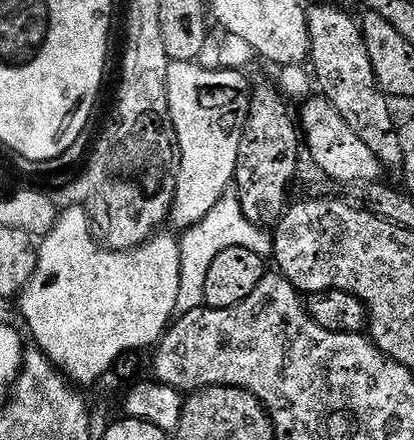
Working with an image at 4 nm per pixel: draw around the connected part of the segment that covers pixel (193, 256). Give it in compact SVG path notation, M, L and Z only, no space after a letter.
M227 194L223 196L206 215L194 230L196 236L194 242L180 242L180 270L177 313L188 313L205 307L208 273L214 264L218 252L226 248L244 247L256 255L268 258L275 253L275 239L273 235L261 226L246 220L242 212L241 202L237 195Z

